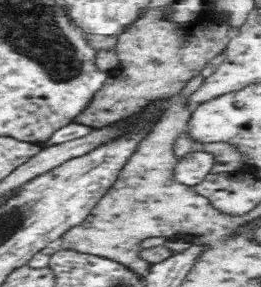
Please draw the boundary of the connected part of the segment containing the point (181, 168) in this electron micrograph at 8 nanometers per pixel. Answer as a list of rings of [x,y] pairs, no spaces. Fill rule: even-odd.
[[[196,151],[177,160],[174,178],[177,183],[194,188],[211,173],[213,157],[203,151]]]

